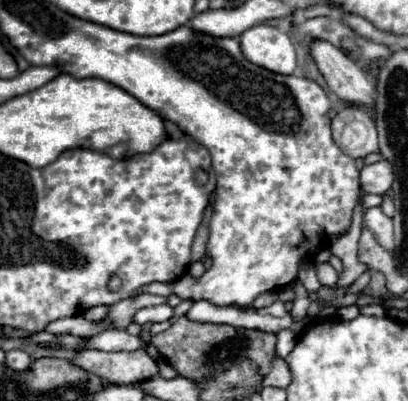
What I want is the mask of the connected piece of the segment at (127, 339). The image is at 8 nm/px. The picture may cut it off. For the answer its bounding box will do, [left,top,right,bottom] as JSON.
[85,329,149,351]

